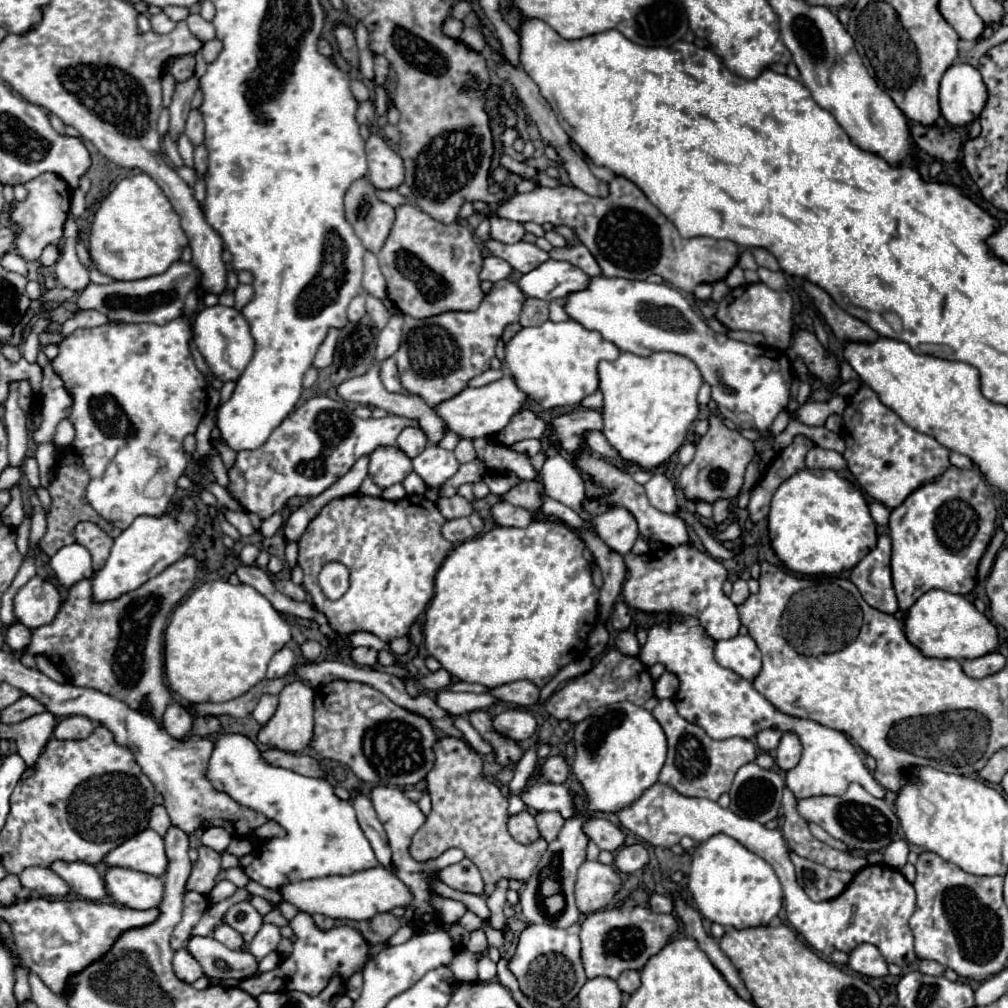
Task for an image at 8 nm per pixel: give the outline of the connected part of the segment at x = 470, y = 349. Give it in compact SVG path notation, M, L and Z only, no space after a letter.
M499 281L493 291L485 295L479 309L469 313L447 311L429 319L413 319L405 315L403 339L399 351L395 353L399 379L409 395L419 395L429 407L451 399L467 387L467 381L489 369L489 361L495 355L495 343L503 329L519 321L525 295L513 281Z

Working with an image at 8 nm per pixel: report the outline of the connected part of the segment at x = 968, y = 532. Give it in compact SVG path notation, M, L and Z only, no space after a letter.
M951 467L949 471L945 471L939 481L923 485L921 489L911 493L903 501L903 505L891 511L889 535L891 535L892 544L892 582L897 593L899 611L903 615L907 615L911 605L929 589L943 589L943 591L951 591L957 595L973 593L979 559L983 557L995 533L995 517L997 517L997 509L981 473L957 469L957 467Z

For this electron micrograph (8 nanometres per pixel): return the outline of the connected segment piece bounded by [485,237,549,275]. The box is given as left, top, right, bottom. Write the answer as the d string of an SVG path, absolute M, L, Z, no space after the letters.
M489 237L485 241L485 247L491 255L505 259L521 275L525 275L527 271L531 271L531 267L539 267L539 263L545 263L549 259L545 251L541 251L537 245L527 243L527 241L507 245L507 243L499 243L497 239Z

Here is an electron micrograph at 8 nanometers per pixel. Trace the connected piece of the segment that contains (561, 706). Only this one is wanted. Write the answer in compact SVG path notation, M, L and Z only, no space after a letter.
M609 651L599 661L599 667L595 665L589 673L571 679L565 687L555 691L545 701L545 709L551 717L555 717L559 721L567 719L575 725L581 719L589 717L597 707L611 705L617 701L631 701L635 705L643 705L649 697L653 697L653 679L647 673L647 669L643 667L643 663L637 657L629 657L629 655L623 655L619 651Z

